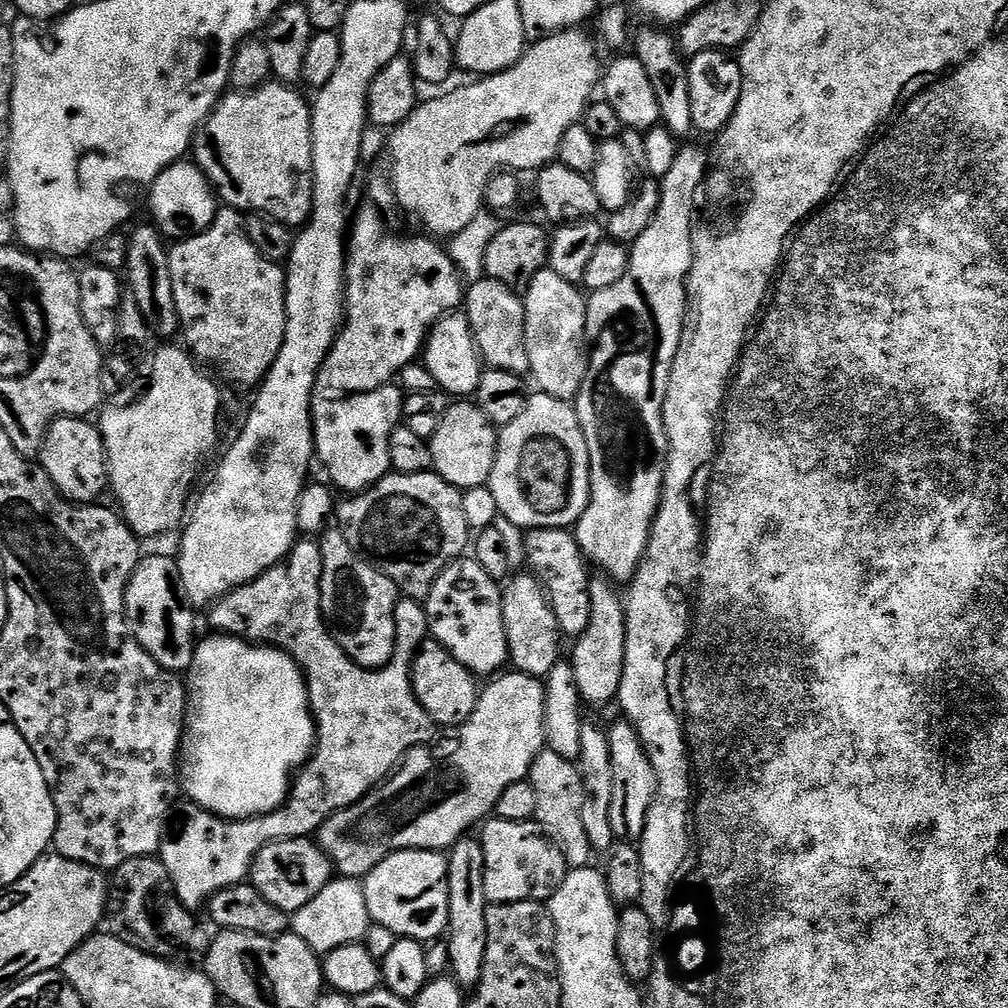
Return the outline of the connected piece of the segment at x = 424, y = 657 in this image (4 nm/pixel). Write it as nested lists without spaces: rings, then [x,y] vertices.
[[[431,638],[425,640],[412,660],[412,689],[433,725],[440,727],[441,724],[444,730],[465,724],[470,714],[474,714],[481,694],[477,677],[466,670],[466,666],[462,666],[462,662],[458,662],[458,658],[454,658],[454,654],[446,650],[446,646]]]

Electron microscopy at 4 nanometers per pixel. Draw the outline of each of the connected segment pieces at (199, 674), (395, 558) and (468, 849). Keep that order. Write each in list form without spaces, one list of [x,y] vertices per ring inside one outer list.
[[[227,634],[209,635],[209,640],[201,639],[196,645],[196,653],[186,673],[188,689],[188,714],[184,718],[184,738],[178,757],[178,776],[182,781],[182,792],[191,803],[205,808],[224,820],[250,820],[253,816],[265,816],[278,810],[288,801],[290,789],[294,783],[294,774],[308,763],[312,755],[316,738],[316,721],[312,719],[312,701],[308,699],[308,681],[303,668],[293,656],[275,646],[265,646],[259,642],[242,640],[238,636]]]
[[[395,470],[388,473],[365,492],[349,495],[339,501],[335,519],[346,542],[354,546],[365,560],[371,560],[381,572],[396,583],[405,597],[425,601],[434,582],[444,573],[445,568],[465,555],[470,548],[470,529],[464,509],[464,492],[450,486],[434,470],[422,474],[402,474]]]
[[[465,838],[453,844],[448,856],[448,897],[450,918],[446,939],[450,950],[451,975],[465,990],[475,989],[482,978],[486,958],[486,858],[479,839]]]

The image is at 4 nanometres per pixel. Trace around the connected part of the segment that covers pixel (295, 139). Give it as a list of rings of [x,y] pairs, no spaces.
[[[279,82],[262,84],[250,92],[229,91],[205,120],[190,149],[195,164],[208,175],[217,197],[227,207],[239,208],[245,214],[269,216],[293,230],[307,224],[314,198],[312,110],[309,101],[304,101],[296,91],[295,87]]]

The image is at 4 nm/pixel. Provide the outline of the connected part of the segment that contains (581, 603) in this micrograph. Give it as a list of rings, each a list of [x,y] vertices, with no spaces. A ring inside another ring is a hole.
[[[533,528],[527,533],[524,540],[524,548],[528,551],[528,564],[533,573],[538,577],[544,586],[545,592],[548,593],[548,604],[554,610],[558,618],[558,626],[565,637],[578,638],[590,626],[591,614],[591,596],[590,582],[593,577],[588,573],[590,569],[589,561],[581,550],[580,544],[576,541],[575,531],[566,528]]]

